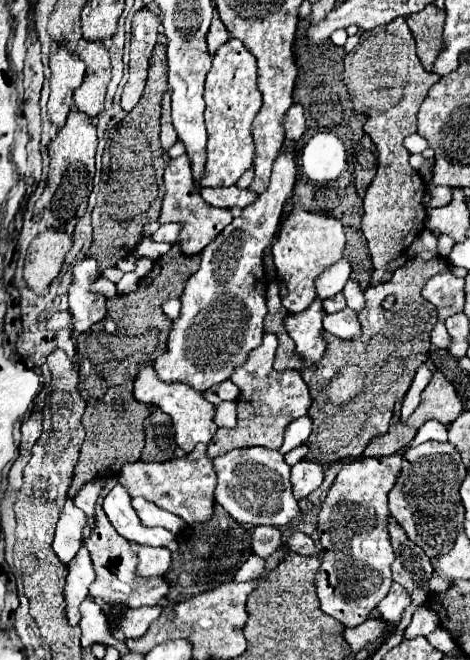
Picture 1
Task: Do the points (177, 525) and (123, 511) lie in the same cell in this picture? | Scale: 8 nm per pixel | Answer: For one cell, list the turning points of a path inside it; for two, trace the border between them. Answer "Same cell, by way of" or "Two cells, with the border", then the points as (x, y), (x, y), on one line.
Two cells, with the border (132, 497), (133, 508), (135, 509), (137, 516), (139, 516), (140, 521), (146, 527), (161, 527), (169, 530), (169, 532), (172, 532), (176, 535)

